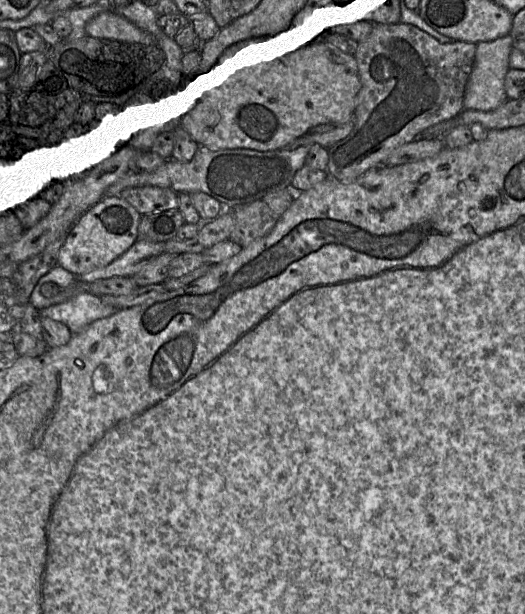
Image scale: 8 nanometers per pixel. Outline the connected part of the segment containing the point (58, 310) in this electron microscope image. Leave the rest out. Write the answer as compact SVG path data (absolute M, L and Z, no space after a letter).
M81 285L80 287L78 287L78 292L76 293L76 295L71 297L69 300L61 304L41 309L40 318L48 317L55 321L61 322L67 325L73 334L76 334L85 329L94 321L111 316L118 310L115 307L103 302L99 296L96 296L95 294L87 291L83 291L84 289L85 286Z

